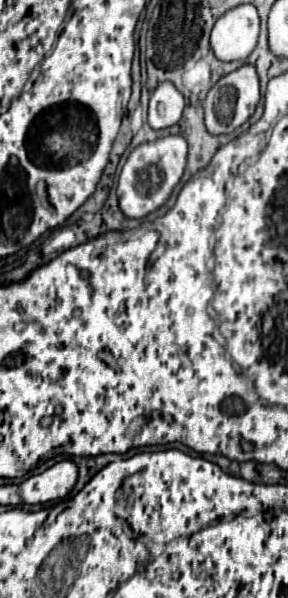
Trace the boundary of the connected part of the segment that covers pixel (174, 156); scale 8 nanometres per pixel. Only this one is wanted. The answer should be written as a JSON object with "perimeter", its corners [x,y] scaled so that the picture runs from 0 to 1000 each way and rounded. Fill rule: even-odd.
{"perimeter":[[[625,226],[556,229],[549,236],[500,239],[451,256],[451,263],[417,289],[410,316],[403,316],[417,349],[444,366],[493,366],[493,363],[535,356],[542,349],[556,349],[583,336],[604,313],[618,309],[618,303],[639,293],[646,256],[653,256],[653,242],[646,242],[646,232]]]}

